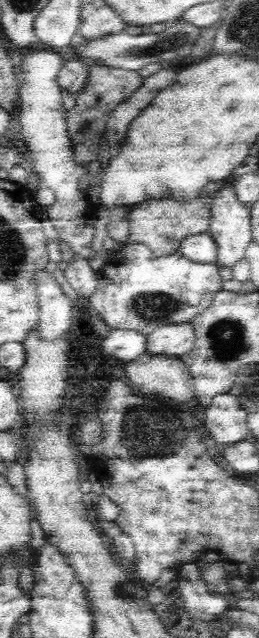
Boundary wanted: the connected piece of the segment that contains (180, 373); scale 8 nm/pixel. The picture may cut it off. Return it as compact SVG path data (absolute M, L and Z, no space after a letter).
M144 354L126 364L126 379L133 389L156 393L176 403L188 403L195 397L192 376L181 359Z

